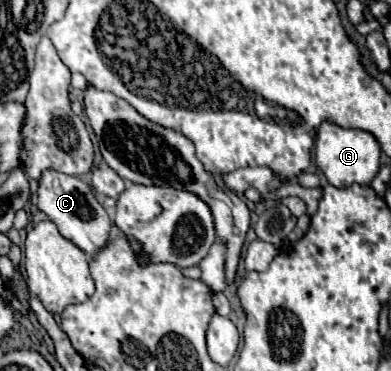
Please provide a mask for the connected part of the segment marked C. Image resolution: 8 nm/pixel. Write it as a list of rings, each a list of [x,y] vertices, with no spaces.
[[[46,170],[46,174],[42,174],[38,188],[38,208],[58,226],[64,238],[72,240],[88,256],[96,256],[102,248],[108,246],[112,220],[108,218],[104,206],[98,202],[90,184],[86,184],[84,180],[56,170]]]

